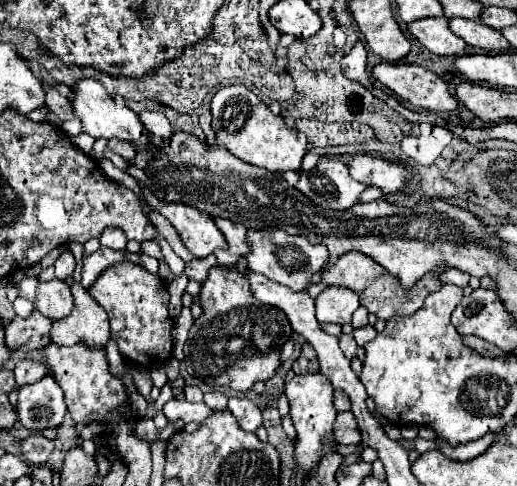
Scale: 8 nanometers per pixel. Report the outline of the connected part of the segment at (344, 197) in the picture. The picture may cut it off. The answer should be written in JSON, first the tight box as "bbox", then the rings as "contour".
{"bbox":[295,159,365,209],"contour":[[[321,159],[311,171],[299,171],[299,175],[295,187],[327,209],[349,209],[365,189],[349,175],[347,165],[337,159]]]}

